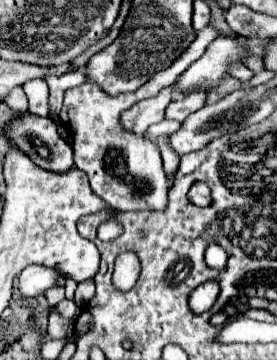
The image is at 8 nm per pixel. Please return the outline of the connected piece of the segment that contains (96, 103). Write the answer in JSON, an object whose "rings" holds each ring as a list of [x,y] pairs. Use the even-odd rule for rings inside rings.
{"rings":[[[205,27],[203,31],[199,31],[189,49],[185,49],[183,55],[174,61],[169,69],[157,71],[157,75],[153,75],[143,87],[139,87],[133,93],[113,97],[101,91],[95,83],[85,83],[65,93],[59,119],[67,125],[73,137],[75,165],[89,177],[93,193],[99,195],[105,203],[111,203],[111,207],[119,211],[163,211],[167,207],[167,177],[163,171],[161,153],[153,141],[127,131],[121,125],[121,113],[141,99],[155,97],[165,85],[175,83],[175,79],[193,63],[191,59],[197,61],[215,37],[217,31],[213,27]]]}

